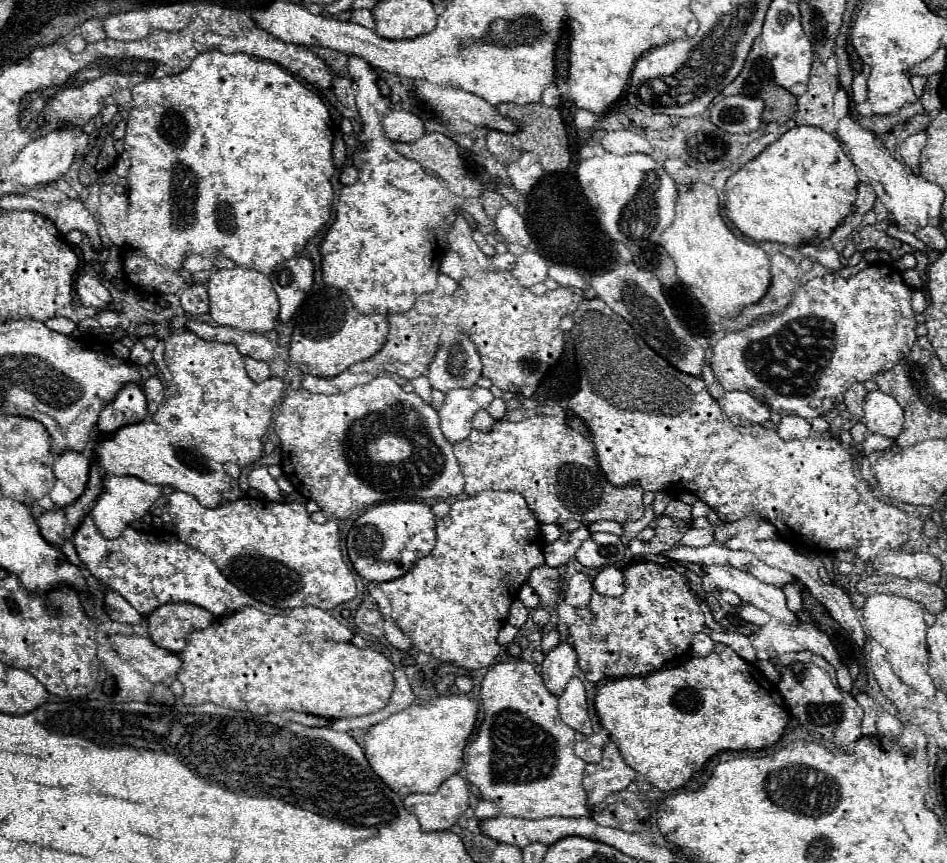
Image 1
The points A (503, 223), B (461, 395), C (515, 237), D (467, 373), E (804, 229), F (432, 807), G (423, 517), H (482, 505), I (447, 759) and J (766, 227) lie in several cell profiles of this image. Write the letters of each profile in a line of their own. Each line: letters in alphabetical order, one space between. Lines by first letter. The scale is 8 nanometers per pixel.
A C
B
D
E J
F
G
H
I

